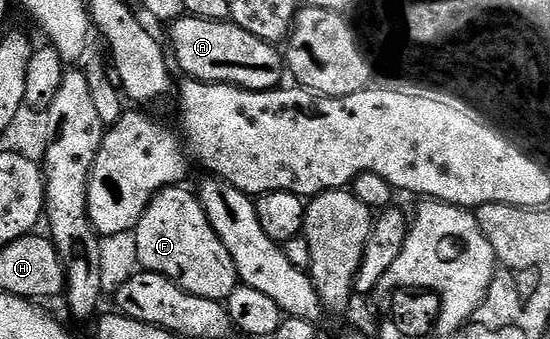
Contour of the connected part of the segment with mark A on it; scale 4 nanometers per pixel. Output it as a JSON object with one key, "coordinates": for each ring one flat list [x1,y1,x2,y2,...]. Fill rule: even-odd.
{"coordinates":[[185,17,171,24,174,63,189,79,203,83,225,83,244,91,274,91,286,79,286,59,273,44,246,33,238,24,218,19]]}

